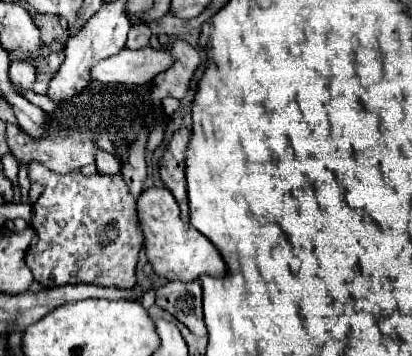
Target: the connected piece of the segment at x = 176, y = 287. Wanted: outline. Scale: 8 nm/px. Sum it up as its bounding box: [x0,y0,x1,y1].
[157,282,207,336]

